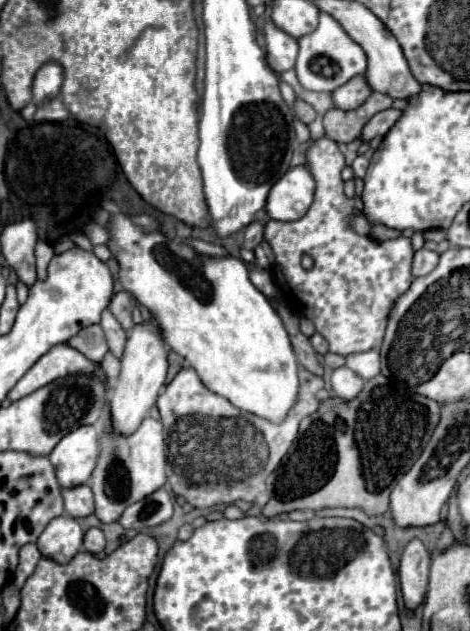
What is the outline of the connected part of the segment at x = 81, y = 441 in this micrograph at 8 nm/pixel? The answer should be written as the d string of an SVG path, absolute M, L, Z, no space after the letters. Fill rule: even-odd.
M86 425L70 431L54 447L48 459L56 467L56 479L62 487L76 487L88 481L100 453L98 445L98 429Z

